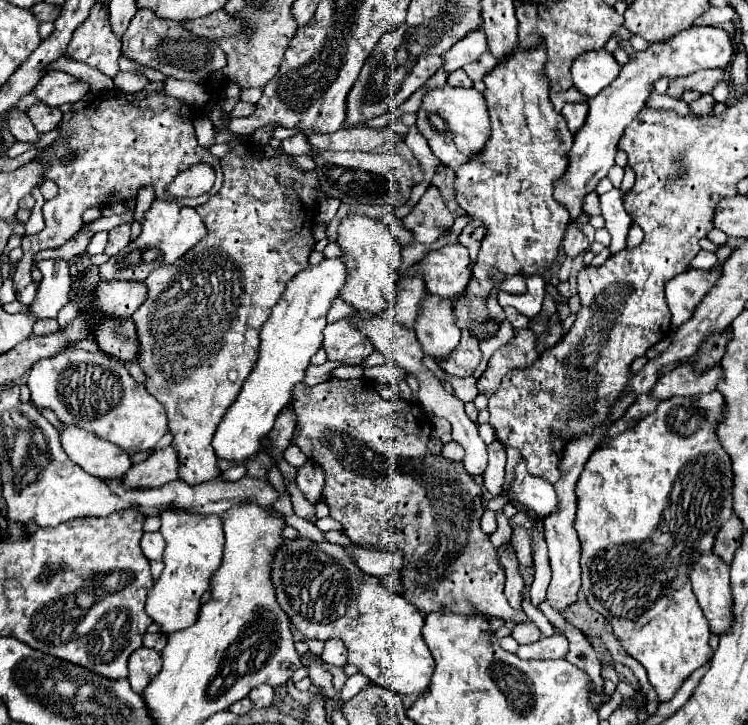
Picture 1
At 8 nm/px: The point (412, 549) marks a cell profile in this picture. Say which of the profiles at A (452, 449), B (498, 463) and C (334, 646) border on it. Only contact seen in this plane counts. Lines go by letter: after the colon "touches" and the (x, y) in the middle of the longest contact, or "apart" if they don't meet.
A: touches (450, 459)
B: touches (483, 487)
C: apart

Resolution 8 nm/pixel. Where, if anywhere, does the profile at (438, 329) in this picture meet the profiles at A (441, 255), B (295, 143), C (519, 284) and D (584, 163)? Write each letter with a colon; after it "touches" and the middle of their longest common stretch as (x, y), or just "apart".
A: touches (441, 296)
B: apart
C: apart
D: apart

